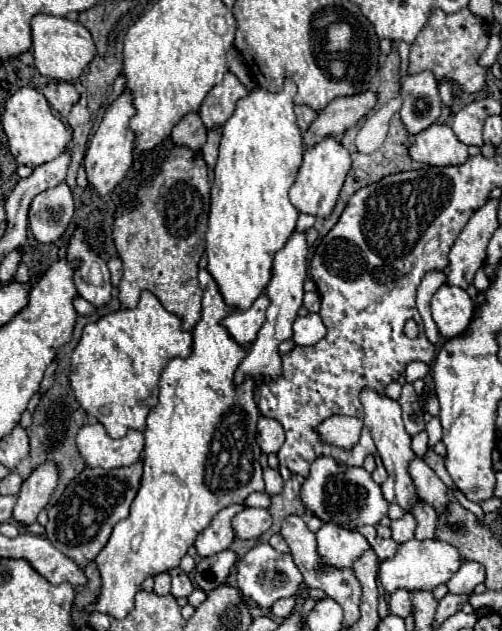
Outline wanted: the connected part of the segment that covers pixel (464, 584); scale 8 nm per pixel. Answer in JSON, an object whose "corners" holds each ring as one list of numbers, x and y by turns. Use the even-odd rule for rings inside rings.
{"corners":[[463,561,459,571,447,581,449,593,471,593,475,589,475,585,483,583,483,567,479,567,479,563,471,563,471,561]]}

